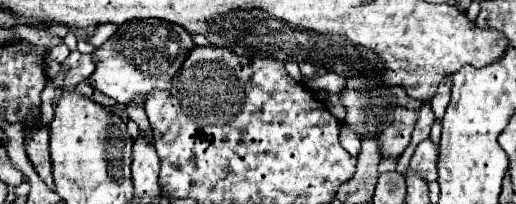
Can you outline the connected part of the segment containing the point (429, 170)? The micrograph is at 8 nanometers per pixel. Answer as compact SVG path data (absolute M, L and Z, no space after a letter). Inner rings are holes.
M429 138L419 142L419 146L415 148L409 170L419 174L425 182L437 180L437 146Z

